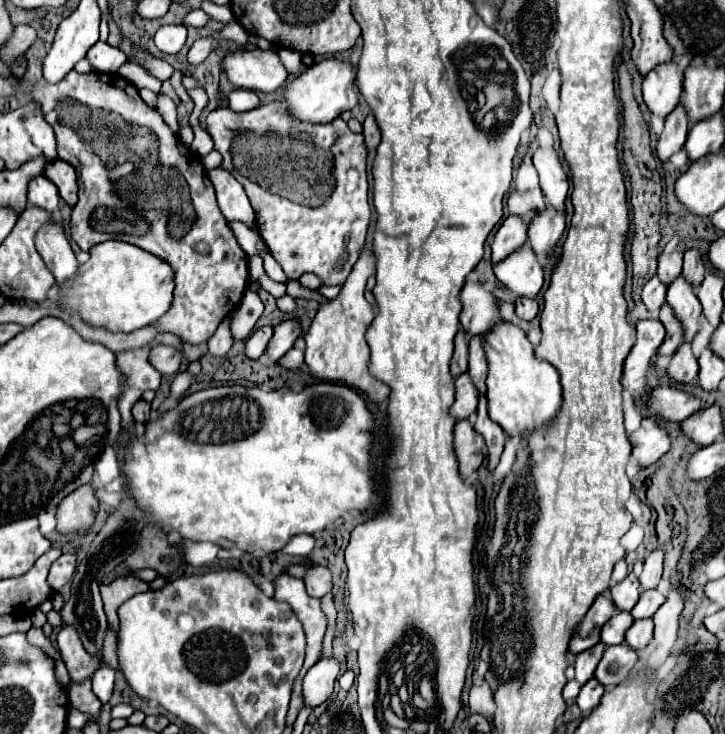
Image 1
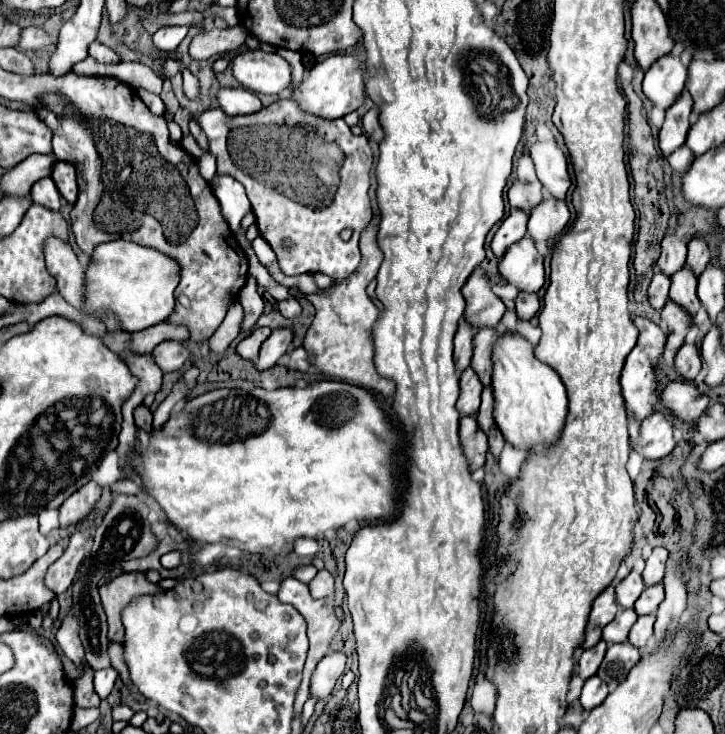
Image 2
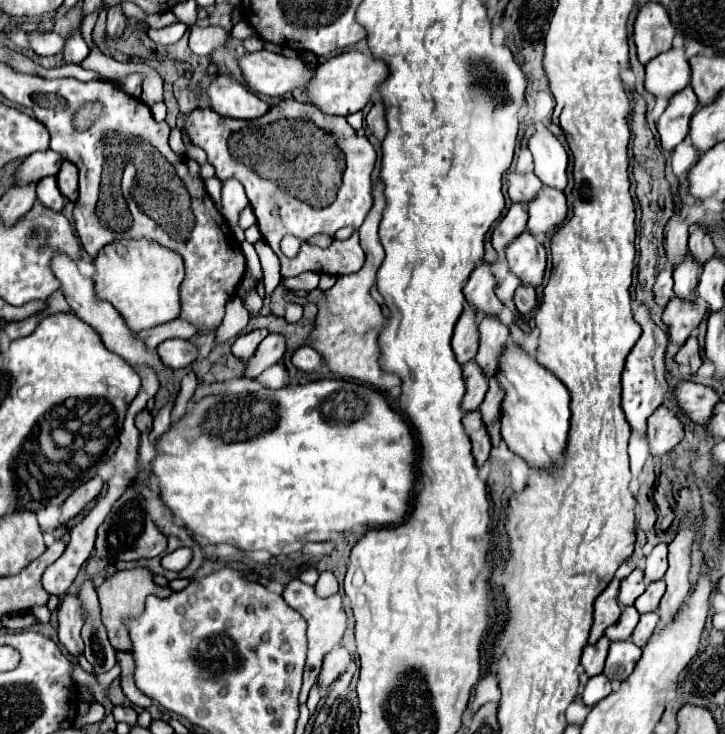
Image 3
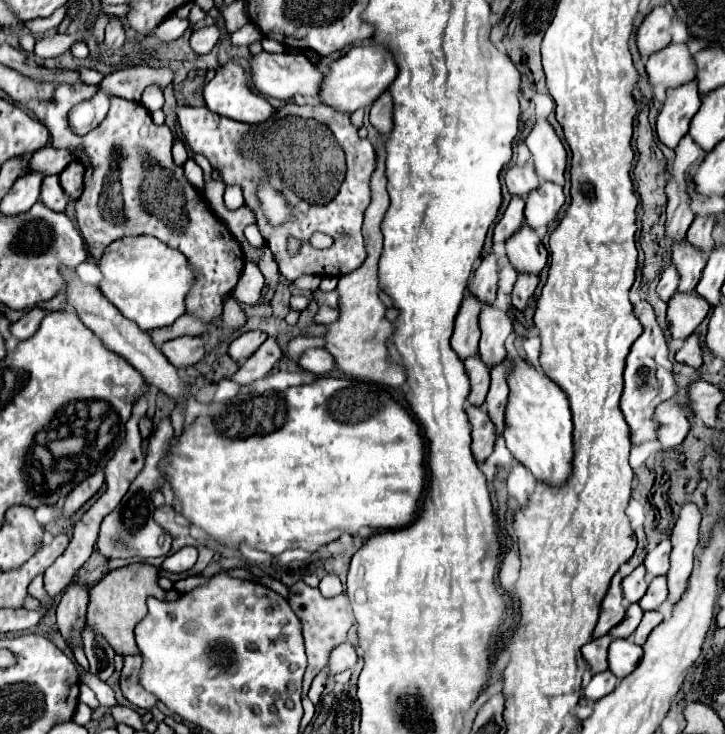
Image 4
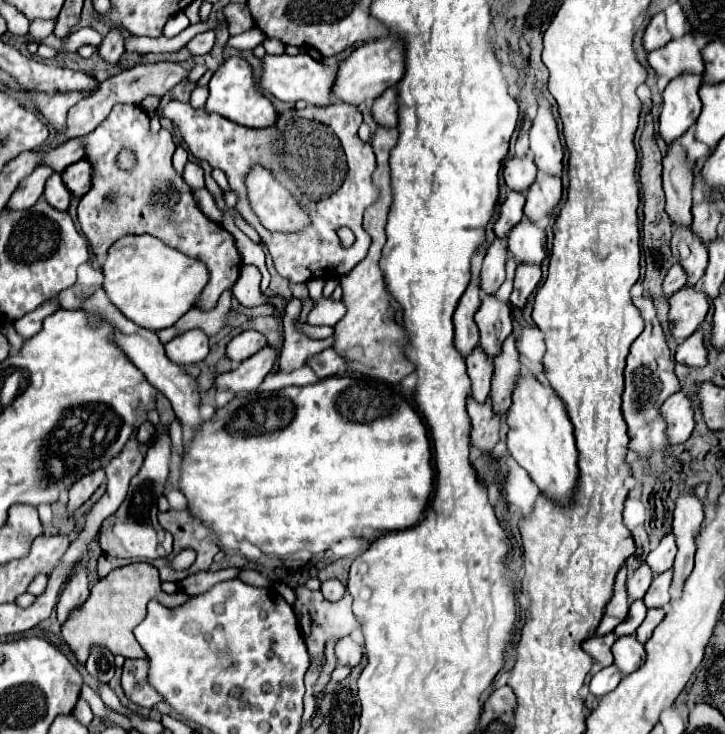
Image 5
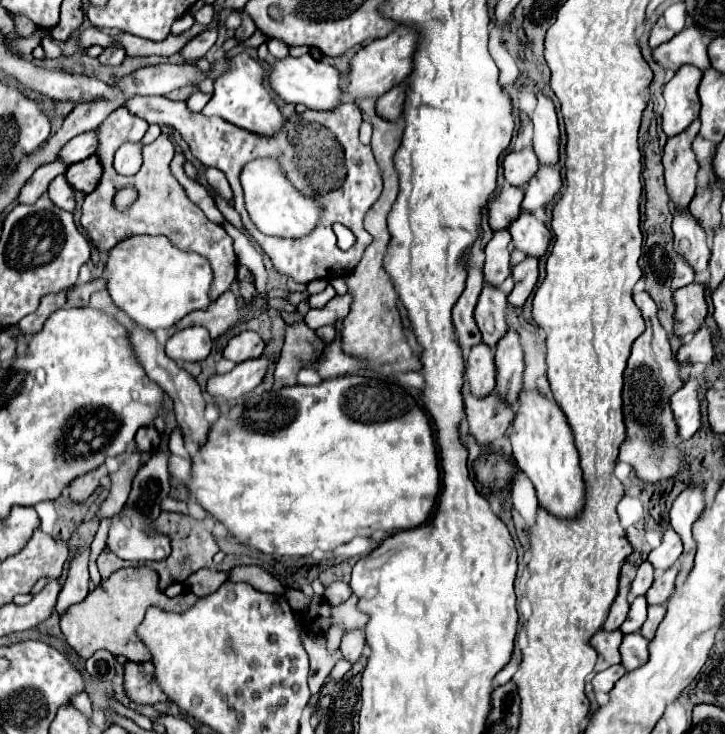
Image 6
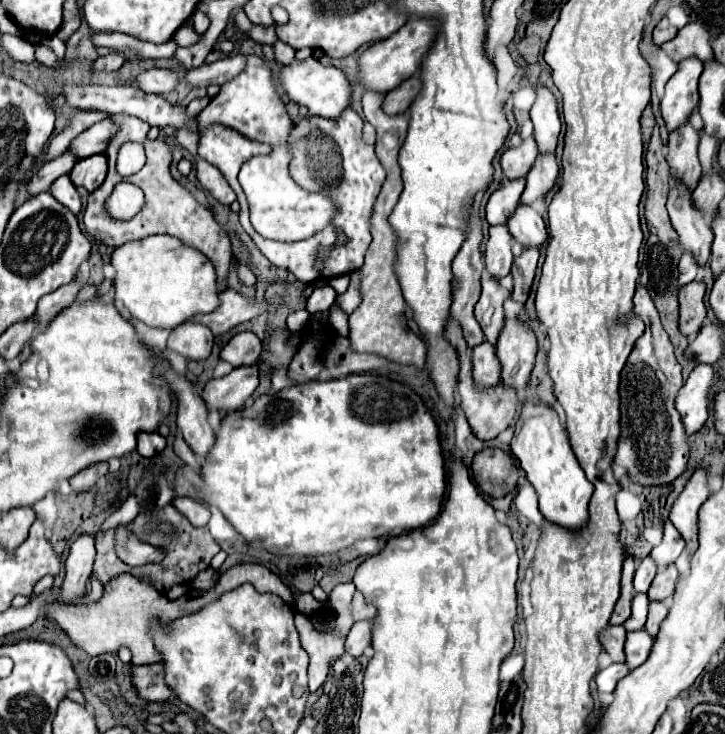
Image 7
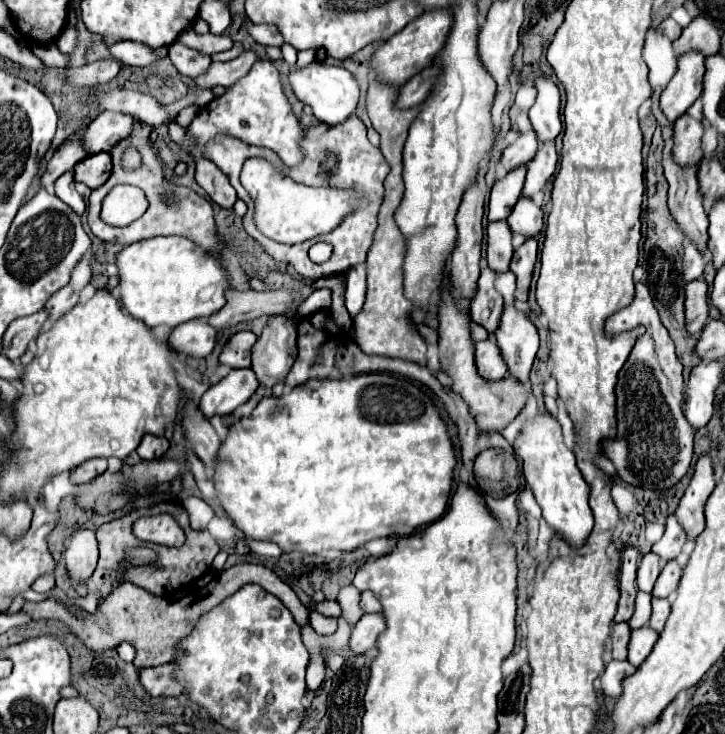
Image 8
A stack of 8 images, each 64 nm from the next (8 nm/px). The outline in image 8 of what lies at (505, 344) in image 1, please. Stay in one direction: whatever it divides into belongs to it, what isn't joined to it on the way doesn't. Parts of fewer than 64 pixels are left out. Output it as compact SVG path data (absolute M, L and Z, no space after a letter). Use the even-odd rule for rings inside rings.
M544 412L526 422L520 430L520 436L514 440L514 452L522 460L522 472L542 508L544 520L554 532L566 538L568 544L582 546L594 526L594 518L588 506L590 486L576 466L574 452L564 444L558 420Z

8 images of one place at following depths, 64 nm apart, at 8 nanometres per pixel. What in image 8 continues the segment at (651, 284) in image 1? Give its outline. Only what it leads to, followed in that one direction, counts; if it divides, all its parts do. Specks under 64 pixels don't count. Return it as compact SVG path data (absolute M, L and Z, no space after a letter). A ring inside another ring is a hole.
M684 240L684 262L682 262L682 278L686 282L690 280L696 280L702 276L704 272L704 264L706 264L706 258L696 252L696 248L692 248L690 242Z

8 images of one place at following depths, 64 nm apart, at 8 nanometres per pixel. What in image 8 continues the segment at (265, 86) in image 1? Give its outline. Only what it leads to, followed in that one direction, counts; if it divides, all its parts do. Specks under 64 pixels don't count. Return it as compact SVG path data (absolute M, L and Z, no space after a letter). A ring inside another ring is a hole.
M308 64L306 68L292 70L288 74L294 96L312 108L312 114L326 124L340 124L350 114L354 114L360 90L354 76L342 66L326 66L326 64Z

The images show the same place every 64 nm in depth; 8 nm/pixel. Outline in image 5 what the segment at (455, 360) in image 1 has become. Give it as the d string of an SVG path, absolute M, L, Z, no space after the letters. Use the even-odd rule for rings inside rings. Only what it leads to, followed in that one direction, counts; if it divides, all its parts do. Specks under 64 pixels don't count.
M472 278L460 304L454 312L454 346L462 356L468 356L478 346L478 326L474 322L474 314L480 308L480 288L478 278Z

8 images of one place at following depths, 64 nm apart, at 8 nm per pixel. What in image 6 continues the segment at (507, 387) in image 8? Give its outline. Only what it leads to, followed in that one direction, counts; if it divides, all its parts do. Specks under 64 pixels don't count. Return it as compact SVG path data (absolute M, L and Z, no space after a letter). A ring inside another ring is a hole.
M464 384L462 394L464 394L470 434L476 438L476 442L488 446L494 440L502 438L514 416L508 402L500 400L494 392L486 398L476 398L470 394L468 384Z

